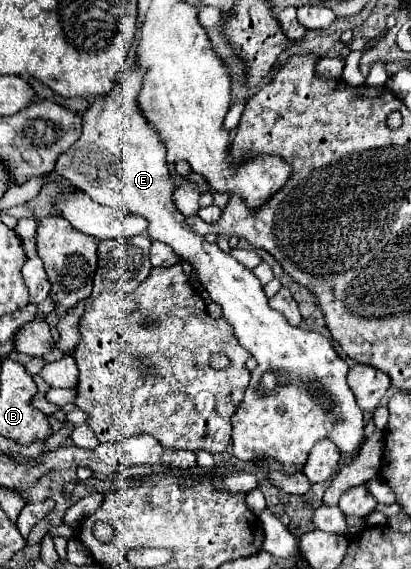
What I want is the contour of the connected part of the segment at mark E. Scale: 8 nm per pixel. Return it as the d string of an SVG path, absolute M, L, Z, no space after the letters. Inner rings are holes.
M138 39L130 45L126 67L116 75L114 89L96 97L88 111L84 111L82 137L70 151L58 157L54 173L102 205L112 205L146 217L150 221L150 239L168 243L184 261L196 267L210 299L222 305L224 317L234 327L238 343L258 361L244 399L230 419L232 447L238 459L272 459L284 467L304 465L314 443L320 439L330 439L342 455L354 455L362 447L366 435L362 409L346 383L346 361L338 357L324 335L292 327L278 311L270 309L264 289L254 273L228 253L222 253L214 243L198 237L174 207L174 185L164 159L166 147L162 145L158 129L154 129L138 107L138 95L148 69L134 61L136 41ZM268 371L278 377L278 387L260 395L258 385L262 375Z

